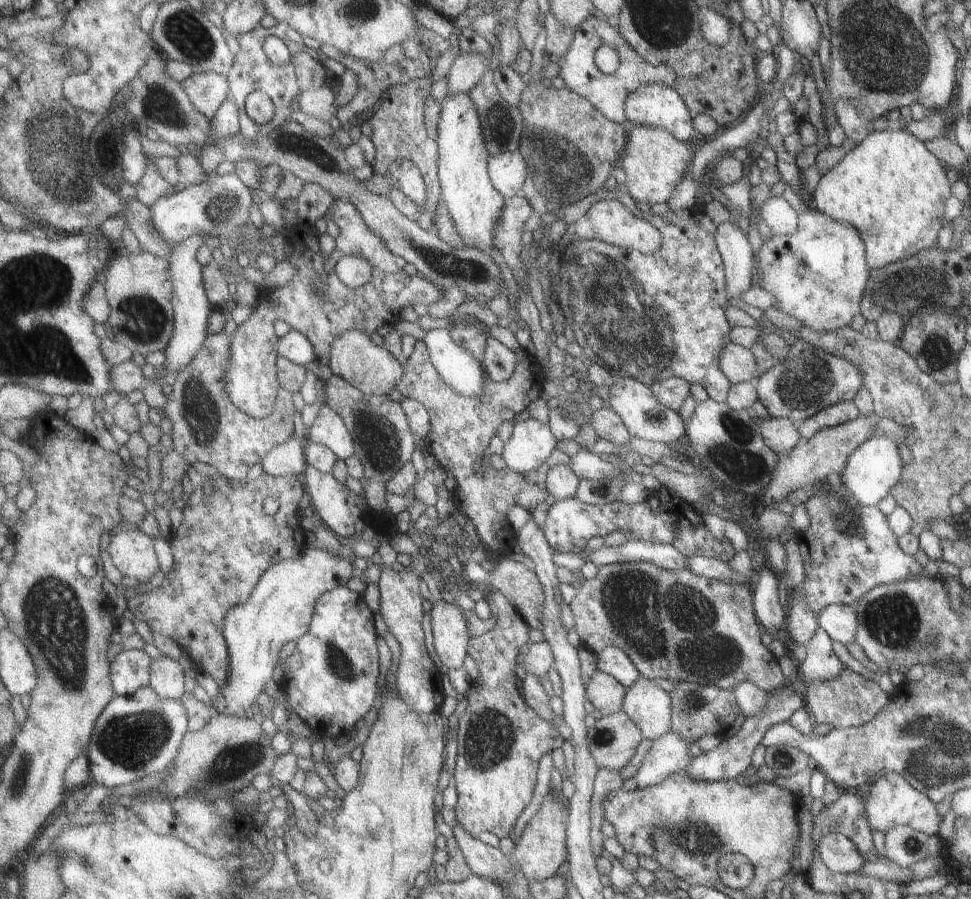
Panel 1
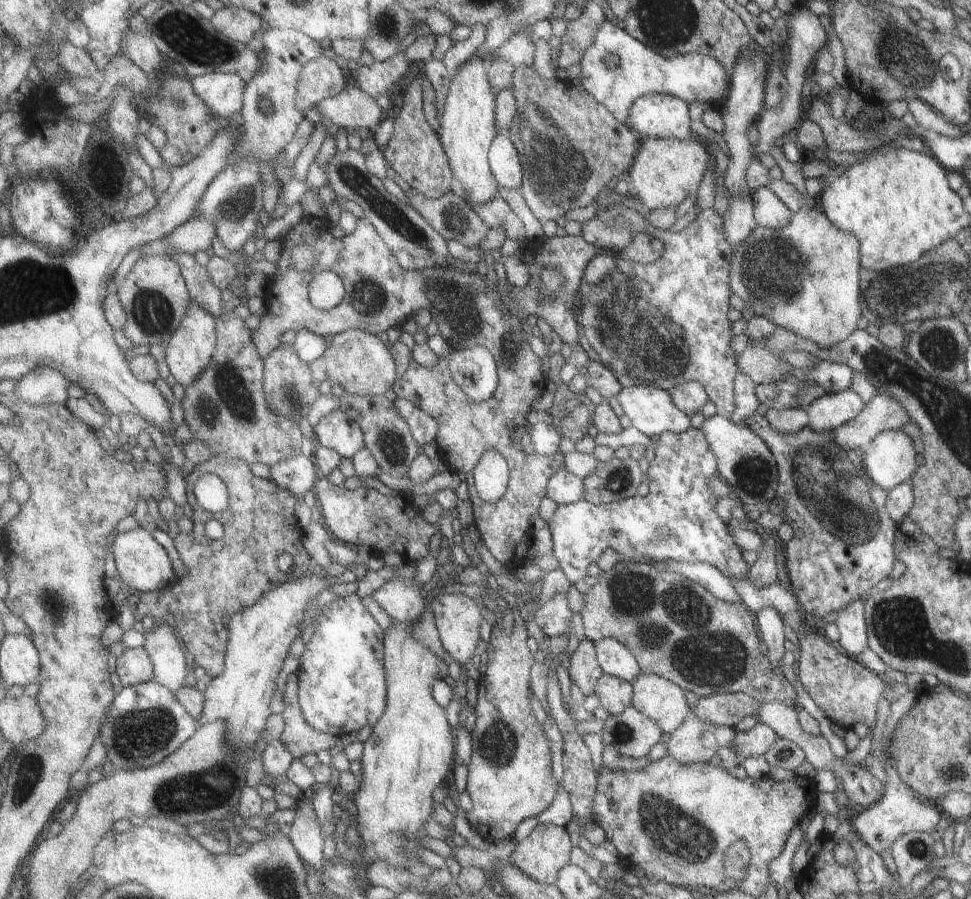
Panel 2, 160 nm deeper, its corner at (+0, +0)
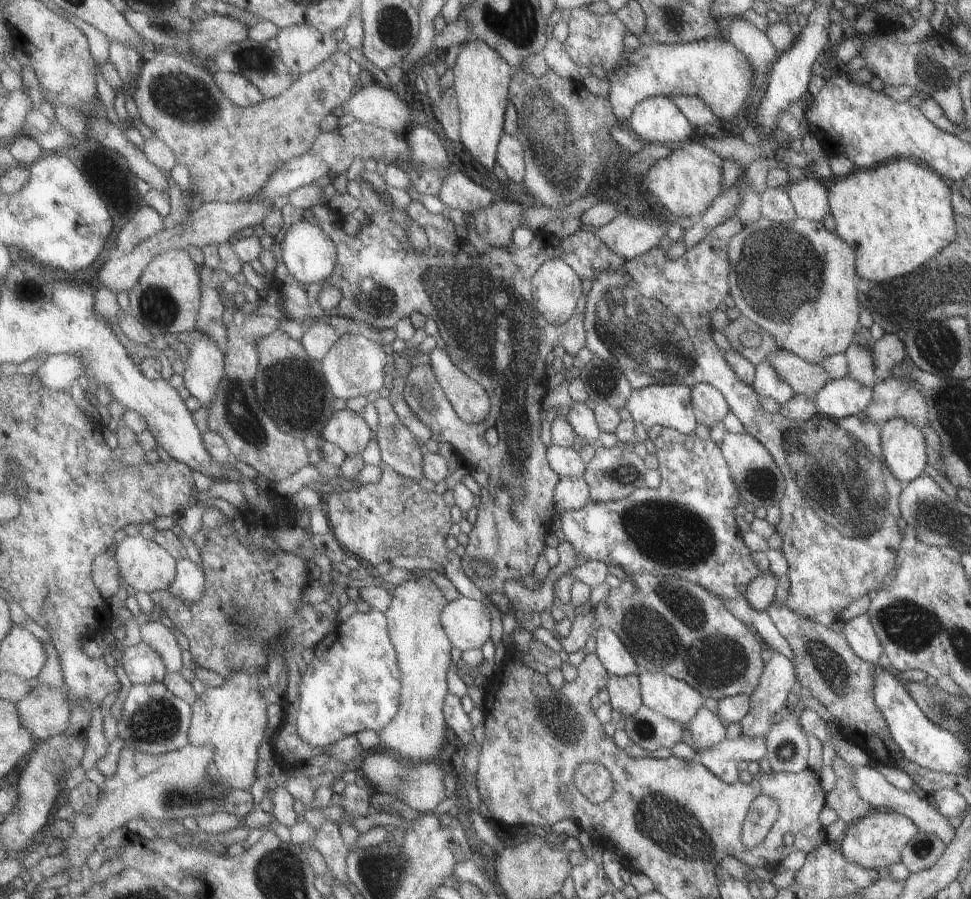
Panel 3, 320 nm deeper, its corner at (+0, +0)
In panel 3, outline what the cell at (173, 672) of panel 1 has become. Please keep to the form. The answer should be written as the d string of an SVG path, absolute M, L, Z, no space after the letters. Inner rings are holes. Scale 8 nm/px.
M151 620L139 625L139 630L141 640L161 655L169 673L179 672L188 663L188 655L181 651L177 636L169 626Z

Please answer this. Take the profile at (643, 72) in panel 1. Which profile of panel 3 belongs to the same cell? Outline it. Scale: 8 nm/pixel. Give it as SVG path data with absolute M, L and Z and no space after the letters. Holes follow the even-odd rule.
M724 35L692 43L640 45L632 54L625 53L605 80L611 82L607 98L620 121L629 120L643 100L661 95L699 97L719 119L731 121L753 94L755 73L749 58Z

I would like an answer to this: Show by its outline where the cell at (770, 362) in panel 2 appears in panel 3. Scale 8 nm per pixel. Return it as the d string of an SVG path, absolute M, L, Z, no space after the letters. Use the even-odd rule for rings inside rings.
M774 350L765 360L791 386L793 394L813 396L831 378L820 363L808 363L794 354Z

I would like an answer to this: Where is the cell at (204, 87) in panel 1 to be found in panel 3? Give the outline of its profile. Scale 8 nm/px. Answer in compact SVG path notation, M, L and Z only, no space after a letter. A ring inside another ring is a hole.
M217 71L214 77L222 93L237 106L250 107L266 99L256 84L236 72Z

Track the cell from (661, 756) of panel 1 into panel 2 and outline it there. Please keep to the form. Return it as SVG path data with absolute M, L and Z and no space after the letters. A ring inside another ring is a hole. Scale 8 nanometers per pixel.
M691 716L677 731L665 736L666 756L683 764L710 763L719 748L731 747L738 732Z

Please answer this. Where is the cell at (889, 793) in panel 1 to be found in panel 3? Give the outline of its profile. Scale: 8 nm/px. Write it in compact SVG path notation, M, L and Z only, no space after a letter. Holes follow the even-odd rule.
M877 808L854 823L846 824L842 832L843 838L839 837L837 845L842 857L848 863L864 869L877 870L879 867L900 862L901 849L917 831L918 828L906 816L895 811Z

